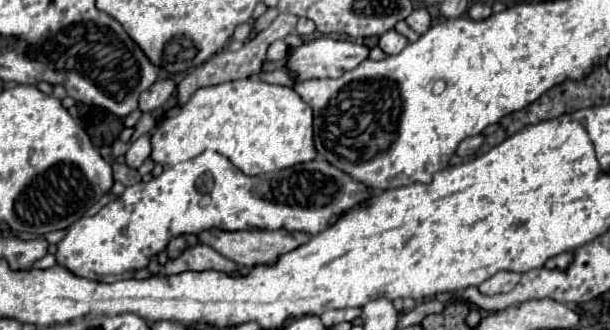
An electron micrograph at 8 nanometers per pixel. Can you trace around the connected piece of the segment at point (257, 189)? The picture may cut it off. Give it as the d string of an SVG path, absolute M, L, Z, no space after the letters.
M202 152L200 156L180 162L160 176L152 178L150 182L138 182L128 186L124 194L116 200L108 202L98 214L76 220L58 242L56 260L58 264L66 266L70 272L100 280L106 274L124 274L128 270L142 270L146 268L150 256L158 254L166 248L170 238L178 234L198 234L208 230L210 226L220 230L294 230L306 232L310 236L318 234L322 226L330 226L334 218L338 218L338 210L348 210L354 202L362 202L362 198L370 198L372 190L362 186L362 182L354 182L348 174L334 170L324 158L316 158L304 164L296 164L278 172L260 174L260 176L246 176L242 174L226 156L216 152Z

